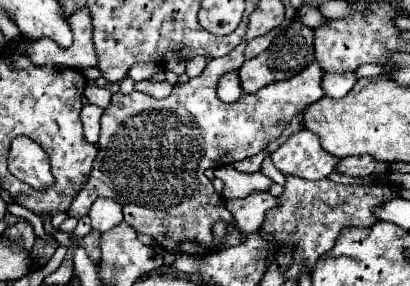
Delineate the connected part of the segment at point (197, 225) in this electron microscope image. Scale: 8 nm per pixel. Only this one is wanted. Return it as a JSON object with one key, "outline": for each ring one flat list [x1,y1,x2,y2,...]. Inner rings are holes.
{"outline":[[237,48,223,58,209,60,203,74,191,78,185,84,175,84,173,92,163,100,157,100,137,90,131,94,121,94,121,92,113,94,111,104,105,108,101,116,101,136,97,142,99,154,95,158,87,184,79,192,79,202,83,206,91,206,99,196,113,198,121,206,127,206,125,222,131,224,137,234,147,234,155,238,167,252,201,254,201,256,217,252,213,250,213,232,211,232,211,224,217,220,229,224,231,230,229,240,221,248,241,244,243,242,241,234,233,230,233,216,229,214,229,210,225,210,225,200,215,192,211,180,207,180,205,176,205,170,229,166,235,160,243,160,259,154,261,150,267,148,271,140,281,136,283,128,297,112,303,112,311,102,317,102,321,96,325,96,321,90,323,70,317,66,317,62,313,62,301,74,285,82,271,82,269,86,257,90,257,94,245,94,231,104,221,102,215,92,217,80,225,72,233,72,241,66,241,62,245,60,243,50,245,48]]}

